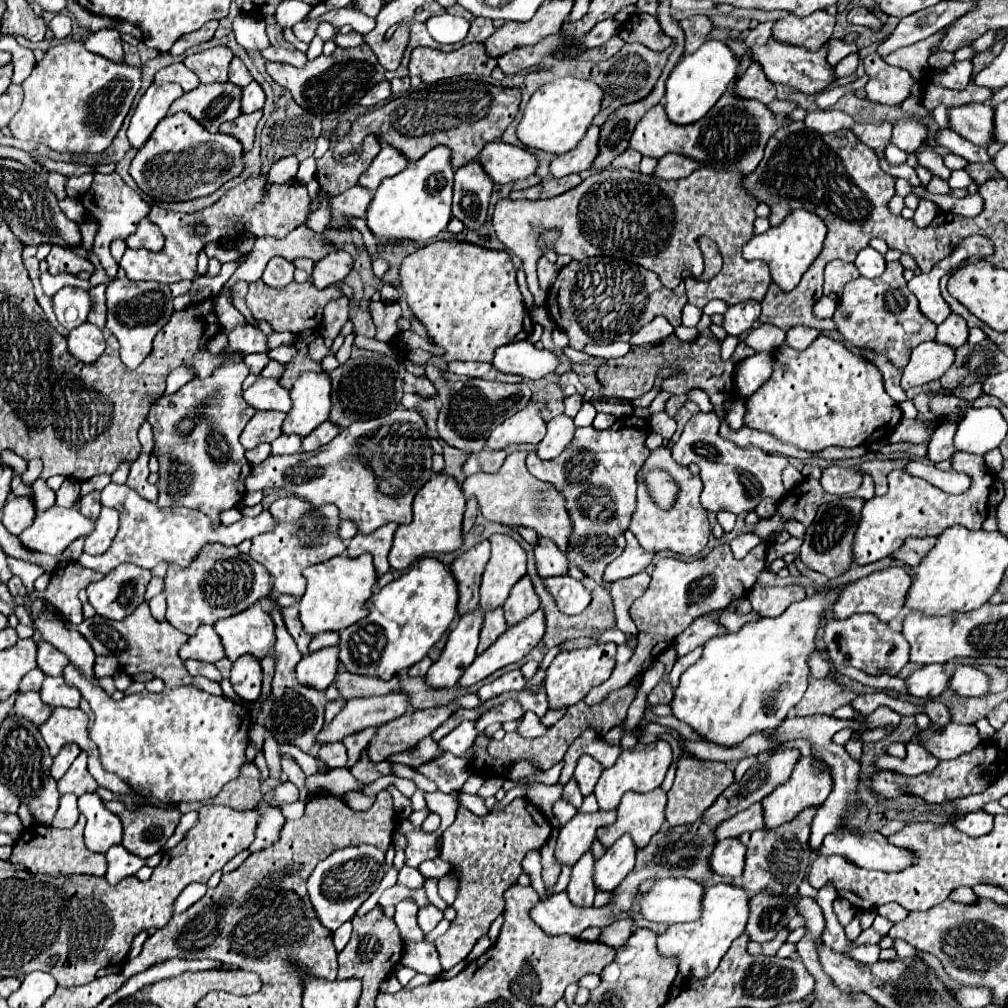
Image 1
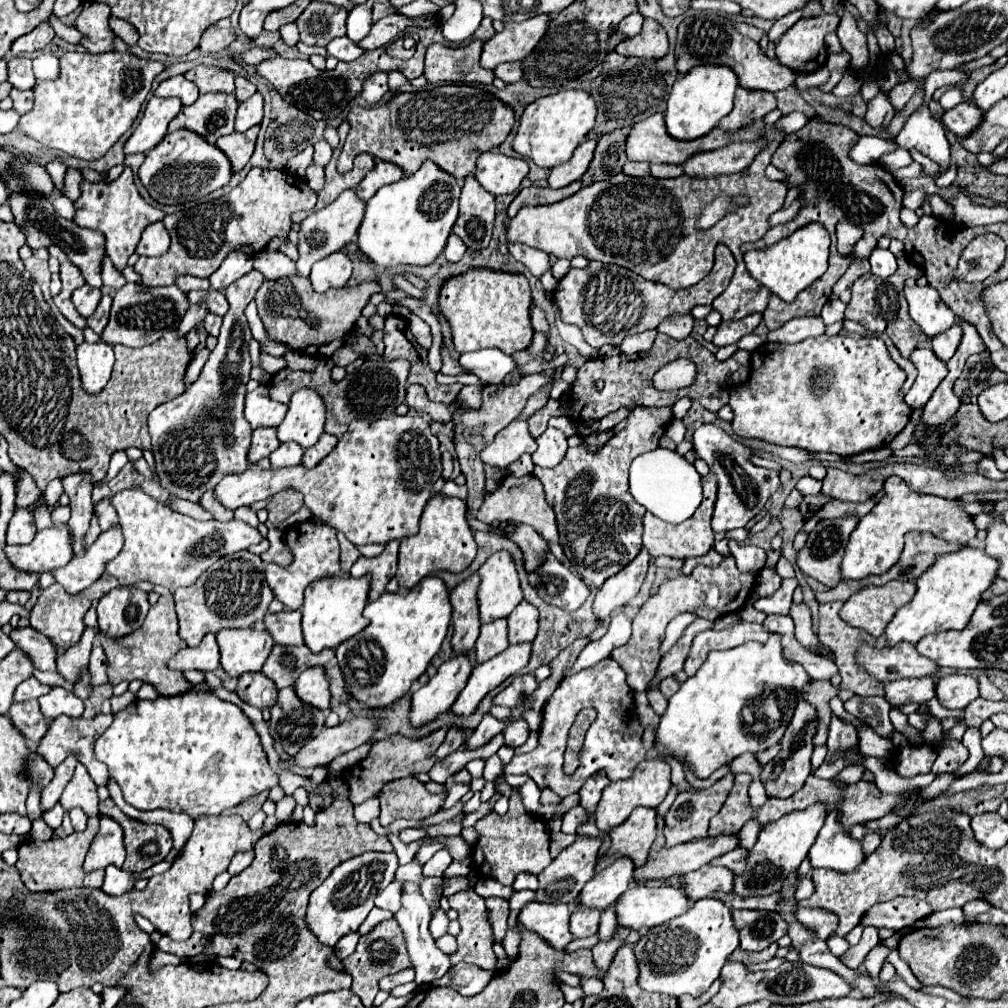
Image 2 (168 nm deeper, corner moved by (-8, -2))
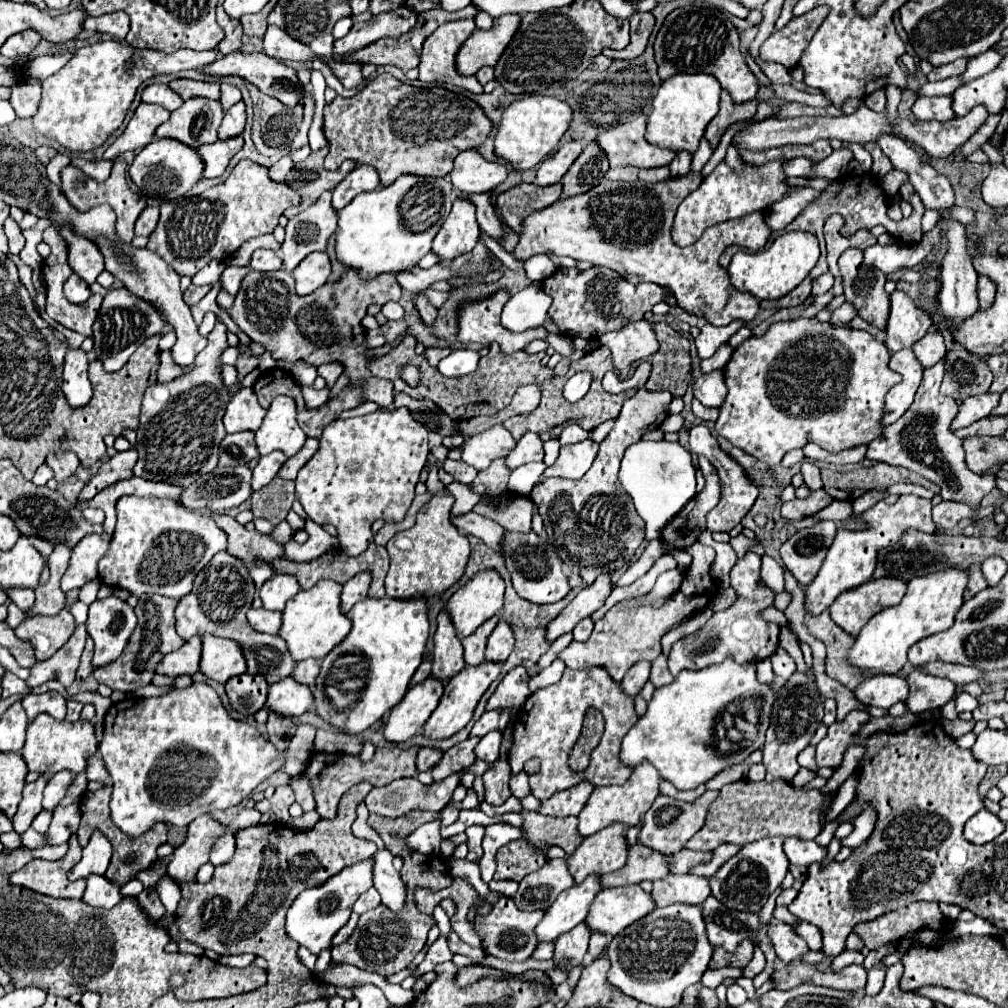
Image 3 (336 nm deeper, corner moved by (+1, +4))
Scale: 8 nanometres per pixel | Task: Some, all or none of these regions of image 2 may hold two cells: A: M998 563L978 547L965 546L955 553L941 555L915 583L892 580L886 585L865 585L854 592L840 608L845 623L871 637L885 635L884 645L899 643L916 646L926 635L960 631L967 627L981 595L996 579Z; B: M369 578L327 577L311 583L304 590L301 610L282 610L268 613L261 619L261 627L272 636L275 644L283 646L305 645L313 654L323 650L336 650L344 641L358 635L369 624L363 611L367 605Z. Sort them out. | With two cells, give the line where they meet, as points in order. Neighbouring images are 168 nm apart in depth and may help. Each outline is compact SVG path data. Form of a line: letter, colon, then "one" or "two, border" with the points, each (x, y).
A: two, border (915, 583), (916, 590), (914, 594), (892, 616), (883, 629), (884, 633)
B: two, border (301, 610), (300, 630), (305, 644)

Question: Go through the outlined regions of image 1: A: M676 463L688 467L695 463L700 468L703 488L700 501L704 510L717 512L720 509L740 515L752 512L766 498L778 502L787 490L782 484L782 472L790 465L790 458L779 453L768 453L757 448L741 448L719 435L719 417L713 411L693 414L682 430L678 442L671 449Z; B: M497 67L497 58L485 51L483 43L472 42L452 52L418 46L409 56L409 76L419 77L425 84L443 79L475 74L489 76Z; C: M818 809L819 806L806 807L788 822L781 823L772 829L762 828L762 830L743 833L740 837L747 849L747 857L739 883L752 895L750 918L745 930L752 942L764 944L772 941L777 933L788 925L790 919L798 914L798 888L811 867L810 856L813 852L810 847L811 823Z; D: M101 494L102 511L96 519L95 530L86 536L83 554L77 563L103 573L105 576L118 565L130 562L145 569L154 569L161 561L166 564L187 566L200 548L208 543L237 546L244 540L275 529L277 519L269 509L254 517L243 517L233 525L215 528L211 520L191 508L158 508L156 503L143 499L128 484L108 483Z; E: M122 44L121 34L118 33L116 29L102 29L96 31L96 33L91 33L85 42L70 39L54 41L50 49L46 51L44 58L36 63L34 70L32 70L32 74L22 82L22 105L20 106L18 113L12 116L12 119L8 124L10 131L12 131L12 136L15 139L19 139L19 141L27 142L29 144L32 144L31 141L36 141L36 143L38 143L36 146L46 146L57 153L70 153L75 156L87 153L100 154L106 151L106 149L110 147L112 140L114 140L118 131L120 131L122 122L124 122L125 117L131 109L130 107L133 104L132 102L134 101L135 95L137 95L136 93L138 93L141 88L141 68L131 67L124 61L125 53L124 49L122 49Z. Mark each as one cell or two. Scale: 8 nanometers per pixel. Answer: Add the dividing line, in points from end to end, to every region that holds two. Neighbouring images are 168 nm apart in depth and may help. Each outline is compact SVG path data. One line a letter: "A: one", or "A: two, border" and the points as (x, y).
A: one
B: one
C: two, border (752, 895), (760, 891), (786, 892), (791, 896), (797, 895)
D: two, border (103, 506), (114, 506), (120, 512), (117, 532), (104, 552), (99, 554), (84, 553)
E: two, border (85, 42), (84, 45), (92, 52), (114, 62), (125, 62)

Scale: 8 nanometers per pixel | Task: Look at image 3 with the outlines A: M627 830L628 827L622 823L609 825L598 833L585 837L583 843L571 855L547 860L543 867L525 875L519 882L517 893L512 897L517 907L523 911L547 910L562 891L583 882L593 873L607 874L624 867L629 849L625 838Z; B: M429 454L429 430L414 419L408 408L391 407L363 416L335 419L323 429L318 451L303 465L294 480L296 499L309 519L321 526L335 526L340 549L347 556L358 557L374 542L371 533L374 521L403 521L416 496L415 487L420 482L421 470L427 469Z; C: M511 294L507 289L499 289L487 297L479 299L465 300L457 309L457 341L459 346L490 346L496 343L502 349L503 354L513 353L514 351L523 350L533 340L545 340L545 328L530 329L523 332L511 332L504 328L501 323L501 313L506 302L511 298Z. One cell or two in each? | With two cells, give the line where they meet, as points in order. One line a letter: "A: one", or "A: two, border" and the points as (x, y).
A: two, border (567, 856), (566, 865), (575, 883)
B: one
C: one

